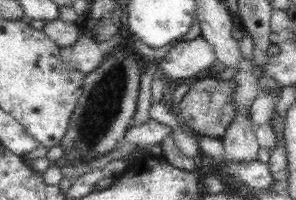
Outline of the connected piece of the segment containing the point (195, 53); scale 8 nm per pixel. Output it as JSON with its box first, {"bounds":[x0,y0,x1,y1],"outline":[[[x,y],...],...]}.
{"bounds":[159,35,217,80],"outline":[[[199,35],[193,40],[176,42],[159,63],[160,75],[168,80],[194,77],[208,70],[217,59],[211,44]]]}

